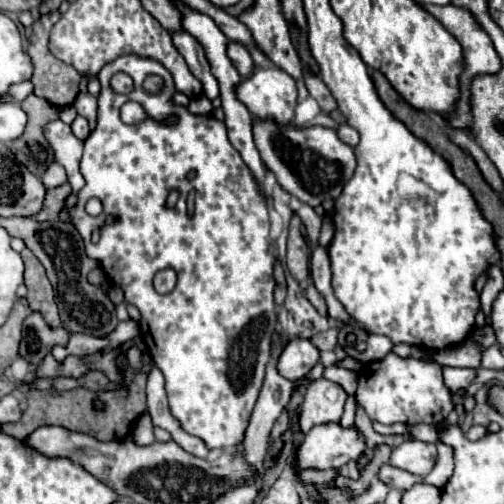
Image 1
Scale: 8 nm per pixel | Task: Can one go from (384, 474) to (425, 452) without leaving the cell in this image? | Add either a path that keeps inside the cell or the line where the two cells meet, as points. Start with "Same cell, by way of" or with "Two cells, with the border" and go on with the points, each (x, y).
Two cells, with the border (388, 464), (393, 465), (393, 467), (399, 467), (399, 469), (404, 469), (405, 471), (409, 471), (409, 473), (414, 473), (415, 475), (424, 478)

